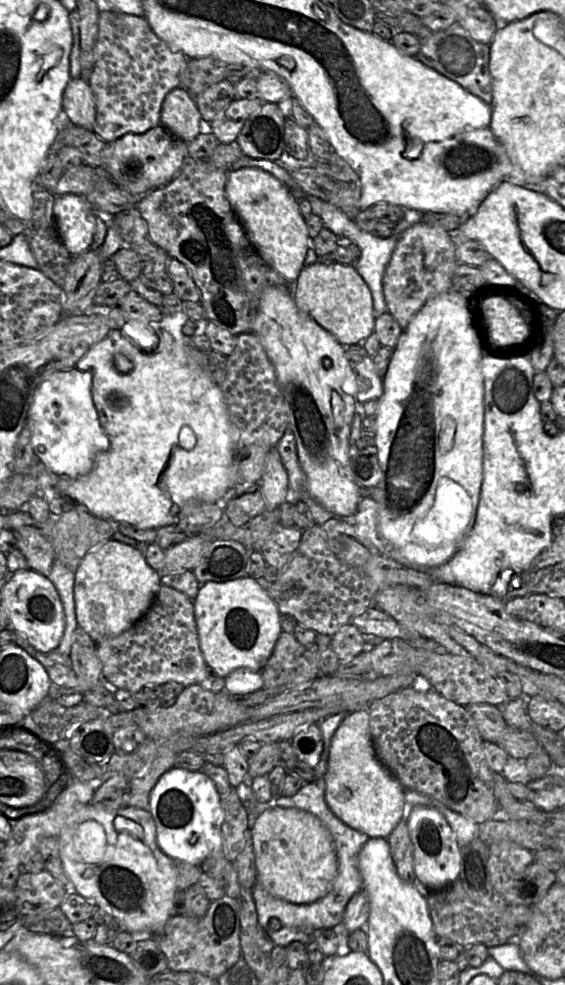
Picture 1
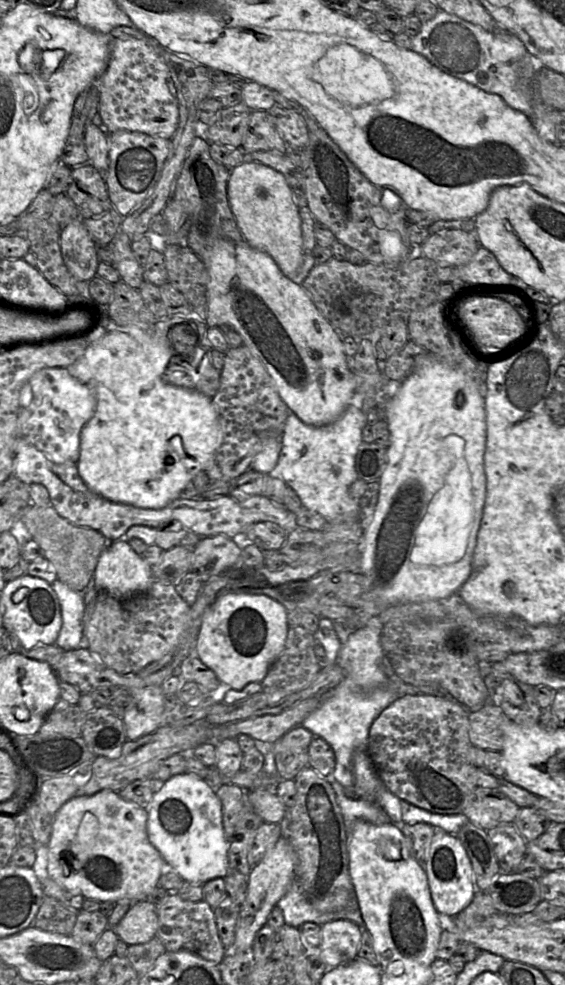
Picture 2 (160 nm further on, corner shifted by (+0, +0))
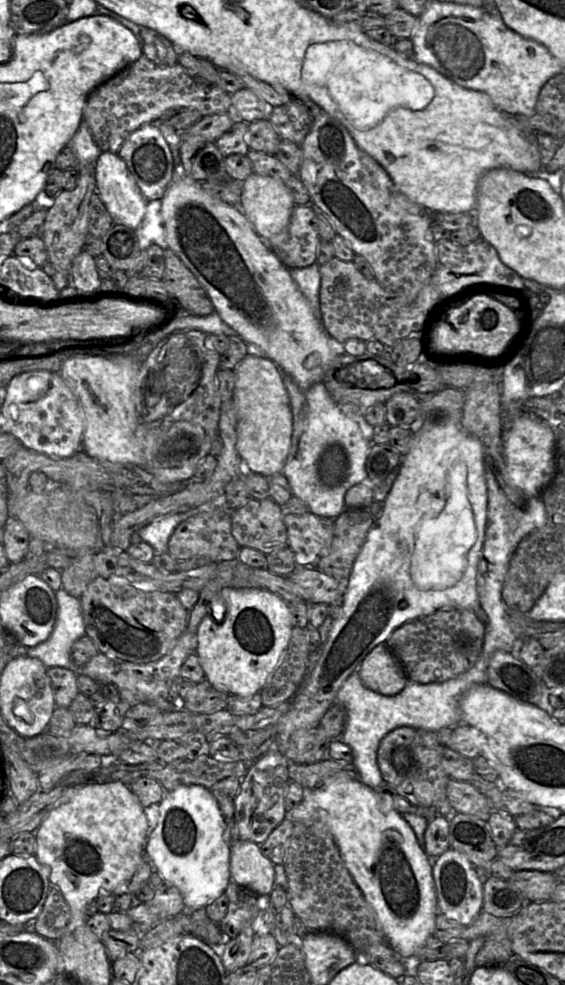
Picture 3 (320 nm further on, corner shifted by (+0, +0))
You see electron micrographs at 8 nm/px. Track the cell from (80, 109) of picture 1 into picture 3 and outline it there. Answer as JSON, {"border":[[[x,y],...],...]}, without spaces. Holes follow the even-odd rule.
{"border":[[[102,151],[94,163],[93,169],[96,191],[113,222],[136,230],[144,219],[148,201],[142,195],[123,159],[117,153]]]}

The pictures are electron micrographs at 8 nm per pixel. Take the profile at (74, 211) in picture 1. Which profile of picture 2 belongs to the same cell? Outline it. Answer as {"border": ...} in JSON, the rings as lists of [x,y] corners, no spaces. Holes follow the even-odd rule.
{"border":[[[80,218],[60,230],[60,247],[66,267],[79,283],[88,283],[96,276],[97,246]]]}

